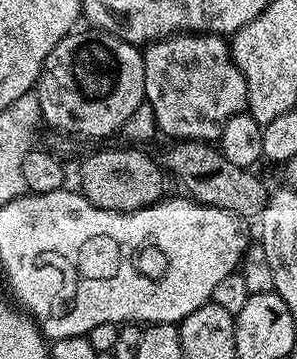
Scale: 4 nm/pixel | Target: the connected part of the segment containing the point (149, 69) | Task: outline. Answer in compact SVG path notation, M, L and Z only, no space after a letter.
M176 33L160 41L151 41L145 46L144 63L145 102L155 112L155 123L159 134L167 133L170 139L180 141L217 142L225 124L238 113L247 112L248 83L236 67L225 36L217 33Z

